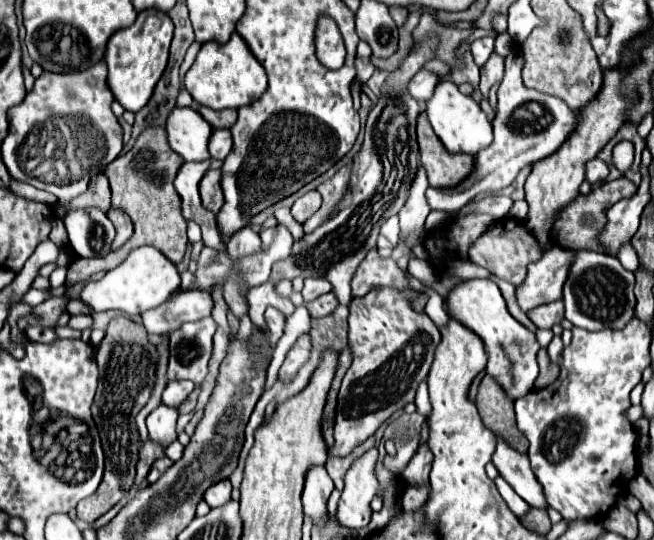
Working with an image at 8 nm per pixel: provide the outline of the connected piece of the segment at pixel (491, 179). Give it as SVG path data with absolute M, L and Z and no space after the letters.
M510 51L506 57L506 73L498 89L498 105L492 125L494 125L492 145L474 157L474 169L462 183L446 189L436 187L426 189L430 209L454 213L456 209L464 207L482 193L496 193L512 185L522 167L552 155L564 143L564 139L576 127L576 115L558 97L544 95L534 89L524 89L520 77L520 57L516 57L516 53Z

